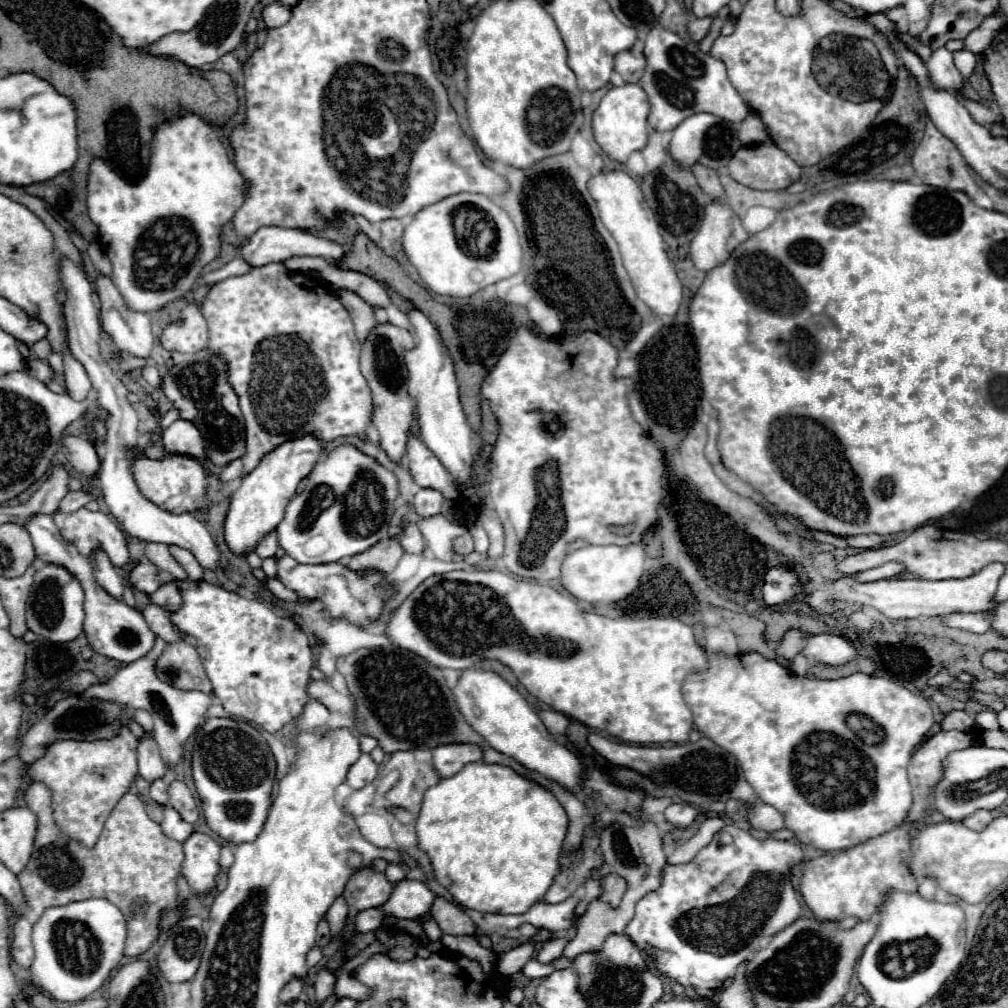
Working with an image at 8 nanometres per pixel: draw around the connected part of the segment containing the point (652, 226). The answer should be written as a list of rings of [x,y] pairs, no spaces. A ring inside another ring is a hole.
[[[603,169],[589,179],[587,191],[597,203],[603,225],[609,229],[609,233],[619,245],[623,265],[635,285],[637,297],[645,305],[649,305],[657,315],[673,317],[681,305],[683,287],[677,279],[673,263],[667,257],[667,247],[661,239],[657,217],[653,215],[653,211],[649,211],[649,205],[645,203],[639,183],[625,171]]]

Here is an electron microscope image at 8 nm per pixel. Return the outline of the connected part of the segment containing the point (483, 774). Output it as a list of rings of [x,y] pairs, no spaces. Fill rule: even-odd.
[[[469,763],[457,775],[429,787],[417,817],[419,849],[429,855],[435,879],[459,905],[483,913],[525,913],[533,903],[541,901],[559,873],[565,833],[567,813],[551,791],[509,767],[489,763]]]

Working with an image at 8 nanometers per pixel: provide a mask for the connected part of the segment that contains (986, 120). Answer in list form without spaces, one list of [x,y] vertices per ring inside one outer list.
[[[955,93],[955,97],[971,111],[971,115],[975,117],[977,123],[981,123],[981,125],[991,125],[991,123],[995,123],[995,121],[1001,121],[999,109],[987,109],[987,107],[983,107],[983,105],[975,103],[975,101],[967,101],[967,99],[963,99],[961,93]]]

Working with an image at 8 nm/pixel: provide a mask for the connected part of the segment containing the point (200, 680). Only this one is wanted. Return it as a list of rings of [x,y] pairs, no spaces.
[[[187,641],[169,643],[155,663],[157,677],[181,691],[199,689],[211,693],[211,683],[205,675],[199,653]]]

